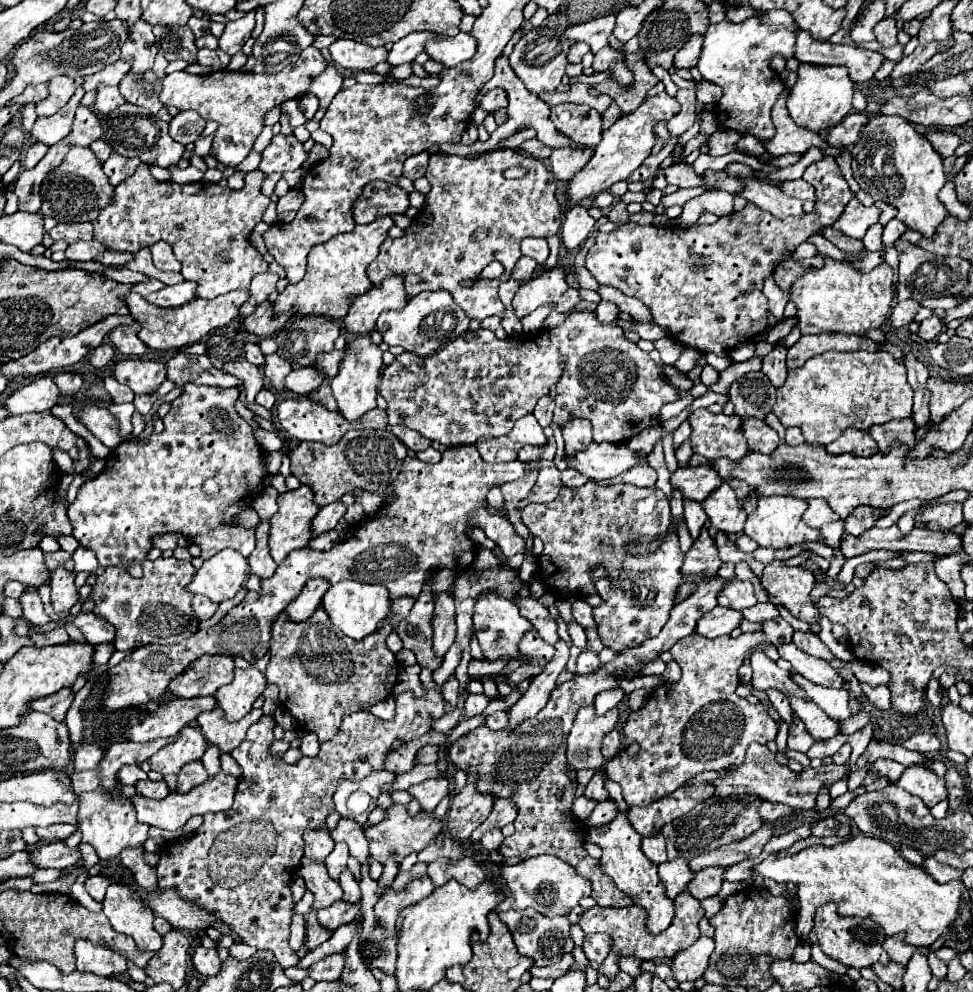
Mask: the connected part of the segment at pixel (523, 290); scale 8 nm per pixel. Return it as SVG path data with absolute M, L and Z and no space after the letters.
M562 266L540 268L538 274L534 274L530 280L520 284L512 300L516 316L524 318L544 304L554 304L558 296L562 296L566 290L568 290L568 284L564 280Z

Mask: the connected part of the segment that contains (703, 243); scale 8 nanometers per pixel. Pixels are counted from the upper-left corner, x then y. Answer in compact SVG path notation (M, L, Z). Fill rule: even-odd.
M832 156L822 158L806 168L802 178L816 190L816 202L812 214L802 214L802 218L774 218L768 212L754 208L754 204L746 204L742 212L734 212L730 216L722 216L712 226L638 226L638 224L622 224L618 230L610 234L598 234L596 244L590 248L586 256L586 268L596 278L598 284L608 284L620 290L626 296L634 296L644 302L658 326L668 330L678 342L684 346L696 348L702 354L714 352L718 356L728 354L740 342L754 338L766 328L768 314L768 298L762 294L764 278L770 276L776 264L792 254L802 242L806 242L812 234L820 232L824 226L832 226L846 204L854 198L850 192L840 168Z

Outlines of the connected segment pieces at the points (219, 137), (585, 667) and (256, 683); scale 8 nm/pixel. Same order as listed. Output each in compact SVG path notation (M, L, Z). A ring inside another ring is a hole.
M314 46L302 50L300 58L292 64L288 64L284 70L276 74L254 74L254 72L230 72L220 70L206 76L194 76L188 72L174 72L164 78L164 88L160 94L160 100L164 106L176 106L180 110L196 110L204 120L218 122L218 130L214 136L212 150L216 154L216 160L224 166L238 166L248 152L252 150L252 144L256 136L264 128L264 114L280 106L282 102L290 98L298 98L308 92L310 82L324 72L328 62L316 50Z
M582 652L578 658L578 674L586 674L586 672L594 672L600 668L600 660L594 652Z
M250 666L246 670L234 670L234 680L216 692L218 706L224 710L226 718L230 722L244 718L246 712L250 712L256 698L266 688L266 676L256 668Z

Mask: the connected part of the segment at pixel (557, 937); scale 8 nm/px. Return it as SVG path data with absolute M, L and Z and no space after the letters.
M512 908L512 910L506 910L506 912L498 912L498 918L508 926L518 952L522 956L532 958L538 966L552 966L552 964L560 962L560 958L566 952L572 952L572 948L574 948L574 942L572 942L572 936L570 936L568 916L548 918L548 916L542 916L542 914L538 914L536 910L530 910L530 908L526 908L526 910L514 910Z

